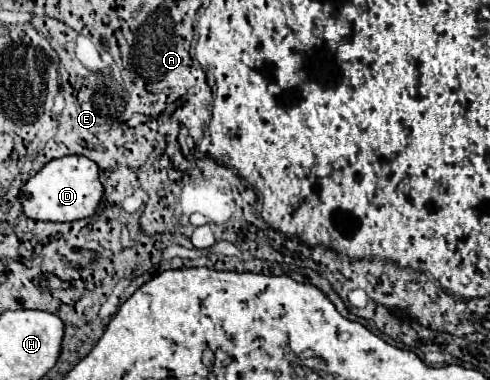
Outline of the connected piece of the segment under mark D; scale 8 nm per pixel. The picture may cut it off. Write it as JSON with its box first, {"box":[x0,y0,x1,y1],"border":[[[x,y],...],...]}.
{"box":[21,155,103,221],"border":[[[69,155],[53,159],[25,183],[21,189],[21,205],[27,217],[37,221],[77,221],[97,211],[103,193],[97,163],[81,155]]]}

